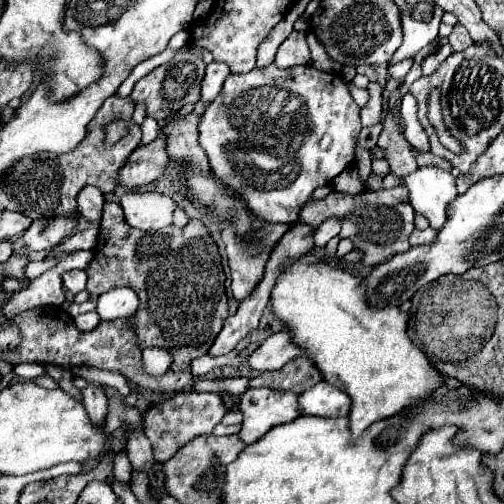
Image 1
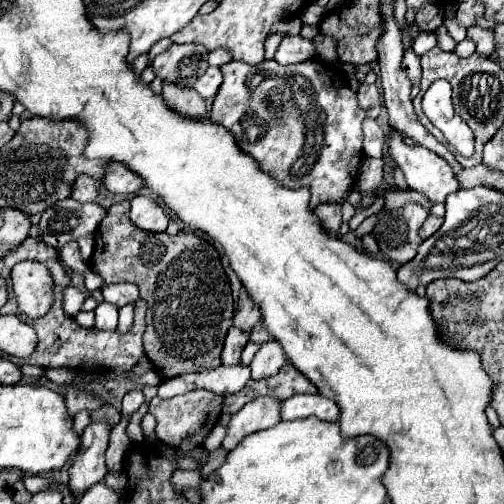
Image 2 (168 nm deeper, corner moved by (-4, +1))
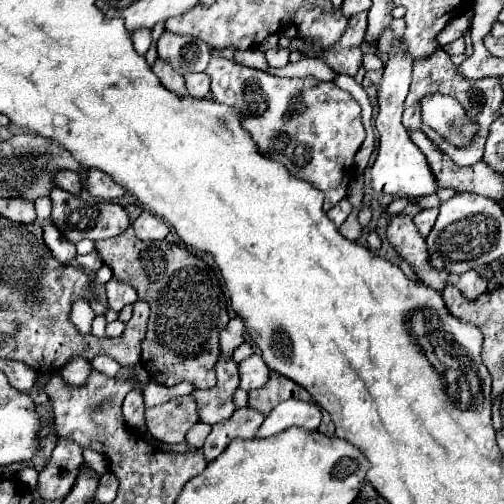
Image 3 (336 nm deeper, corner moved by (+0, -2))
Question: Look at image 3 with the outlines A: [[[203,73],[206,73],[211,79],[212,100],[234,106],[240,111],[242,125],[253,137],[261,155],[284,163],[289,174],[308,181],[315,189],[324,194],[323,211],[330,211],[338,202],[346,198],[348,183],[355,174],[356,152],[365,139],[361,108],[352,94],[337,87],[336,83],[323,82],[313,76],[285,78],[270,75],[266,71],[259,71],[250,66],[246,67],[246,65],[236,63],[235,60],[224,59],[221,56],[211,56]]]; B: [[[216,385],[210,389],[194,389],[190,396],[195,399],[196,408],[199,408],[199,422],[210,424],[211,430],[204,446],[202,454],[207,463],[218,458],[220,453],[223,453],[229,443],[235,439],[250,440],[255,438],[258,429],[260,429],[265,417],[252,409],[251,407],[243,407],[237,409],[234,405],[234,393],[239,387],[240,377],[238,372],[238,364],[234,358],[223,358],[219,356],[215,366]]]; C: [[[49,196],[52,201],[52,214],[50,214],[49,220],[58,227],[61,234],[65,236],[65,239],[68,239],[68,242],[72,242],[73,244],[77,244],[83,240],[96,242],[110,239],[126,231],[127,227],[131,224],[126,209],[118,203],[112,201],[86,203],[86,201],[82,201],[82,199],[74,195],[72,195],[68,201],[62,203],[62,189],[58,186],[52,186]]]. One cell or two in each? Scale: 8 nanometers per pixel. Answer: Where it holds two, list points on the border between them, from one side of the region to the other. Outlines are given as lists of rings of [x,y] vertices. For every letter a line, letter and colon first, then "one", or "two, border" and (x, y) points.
A: one
B: two, border (236, 408), (229, 417), (219, 420), (211, 426)
C: one

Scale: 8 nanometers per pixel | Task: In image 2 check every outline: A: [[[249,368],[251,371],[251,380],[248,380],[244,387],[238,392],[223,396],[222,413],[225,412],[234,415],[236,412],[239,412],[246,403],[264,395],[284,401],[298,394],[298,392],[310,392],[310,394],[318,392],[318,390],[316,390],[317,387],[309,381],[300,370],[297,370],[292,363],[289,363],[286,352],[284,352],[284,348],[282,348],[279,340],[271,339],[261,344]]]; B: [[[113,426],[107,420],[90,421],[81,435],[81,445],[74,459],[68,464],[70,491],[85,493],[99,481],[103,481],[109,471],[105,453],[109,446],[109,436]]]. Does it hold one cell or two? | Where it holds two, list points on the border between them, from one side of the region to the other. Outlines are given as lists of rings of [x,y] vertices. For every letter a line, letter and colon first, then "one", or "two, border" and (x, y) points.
A: two, border (288, 363), (274, 374), (259, 379), (251, 379)
B: one

